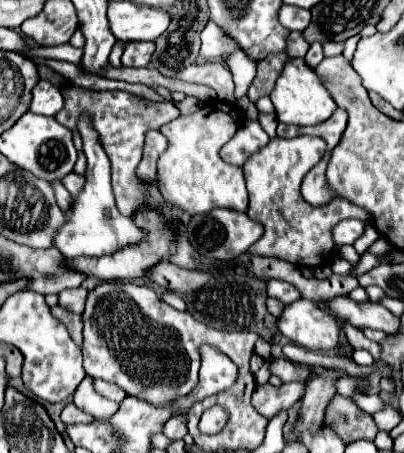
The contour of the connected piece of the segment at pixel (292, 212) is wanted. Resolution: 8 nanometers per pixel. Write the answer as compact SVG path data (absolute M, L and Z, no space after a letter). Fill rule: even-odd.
M296 136L296 138L274 138L270 140L270 144L266 148L262 148L262 152L256 152L250 156L250 160L244 164L244 178L246 178L246 188L250 194L250 204L248 204L248 216L256 222L260 222L264 226L264 234L258 242L254 242L254 248L250 248L250 252L254 252L256 256L270 256L270 258L280 258L300 267L322 267L330 260L330 256L334 254L334 238L332 238L332 228L334 224L338 224L344 218L360 218L364 222L372 222L370 212L366 212L364 208L358 208L356 204L350 204L348 200L342 198L334 198L329 204L322 205L321 208L306 204L306 200L302 200L300 194L300 182L306 176L306 172L310 168L314 168L322 156L326 152L326 142L318 136Z

